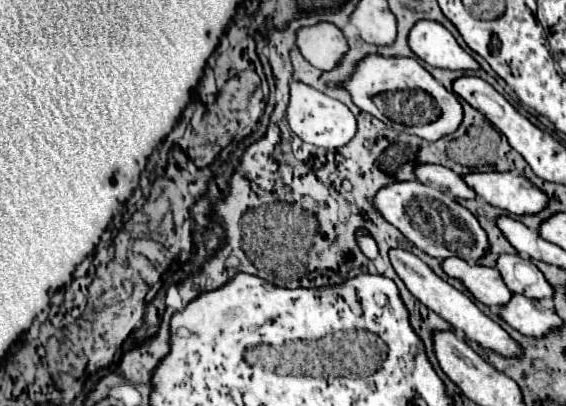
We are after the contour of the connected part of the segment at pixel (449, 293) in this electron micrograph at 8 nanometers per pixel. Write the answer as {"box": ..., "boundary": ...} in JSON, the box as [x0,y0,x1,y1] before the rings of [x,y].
{"box":[390,249,520,357],"boundary":[[[390,249],[390,263],[394,267],[394,271],[398,273],[398,277],[404,281],[404,285],[408,287],[408,291],[420,301],[424,303],[428,309],[432,309],[434,313],[438,313],[442,319],[446,319],[454,331],[458,335],[464,335],[466,339],[472,339],[472,341],[478,341],[482,347],[488,347],[488,349],[494,349],[496,353],[500,355],[506,355],[506,357],[518,357],[520,355],[520,347],[516,341],[512,341],[508,337],[508,333],[496,323],[492,321],[490,317],[486,317],[464,293],[460,293],[458,289],[454,289],[452,285],[448,285],[446,281],[442,281],[424,261],[420,261],[414,253],[410,251],[404,251],[404,249]]]}

